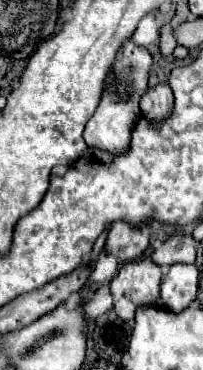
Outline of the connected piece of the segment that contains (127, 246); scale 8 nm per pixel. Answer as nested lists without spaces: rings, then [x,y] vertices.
[[[116,221],[106,239],[106,253],[118,257],[120,261],[138,259],[148,247],[150,225],[152,221],[144,221],[144,229],[132,229],[128,221]]]

